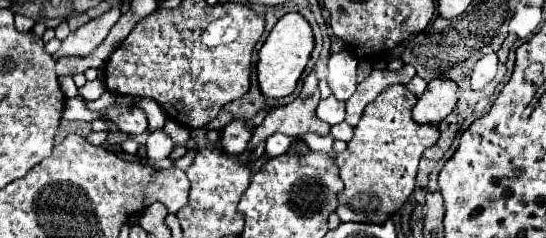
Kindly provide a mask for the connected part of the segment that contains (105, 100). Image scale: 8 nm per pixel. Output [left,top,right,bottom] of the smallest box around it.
[85,91,116,111]

